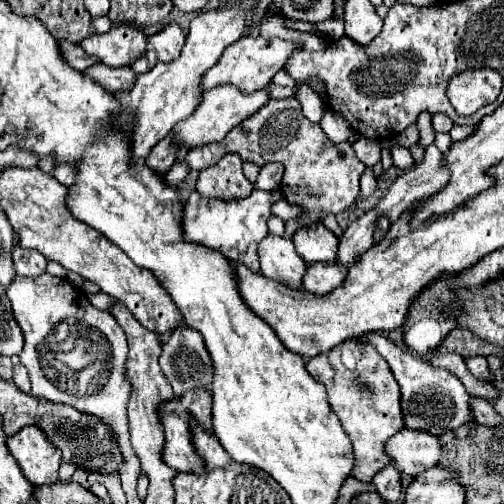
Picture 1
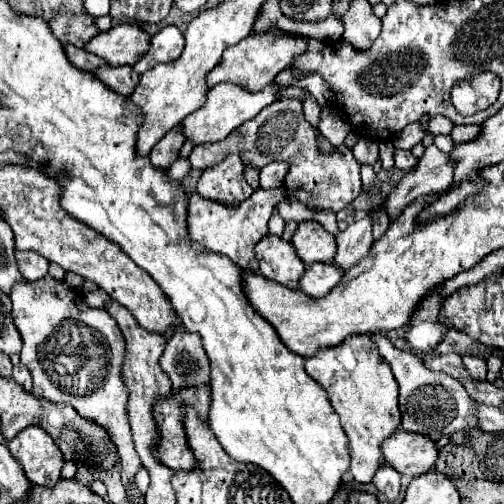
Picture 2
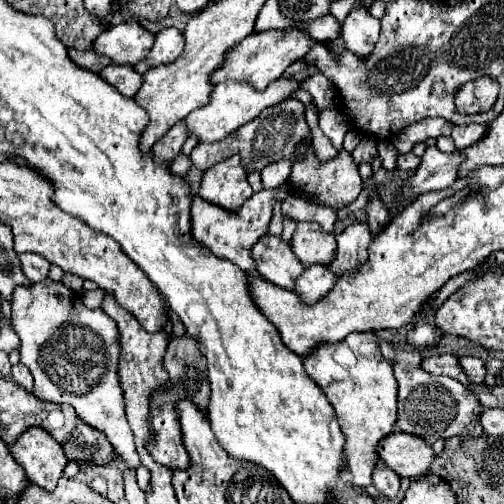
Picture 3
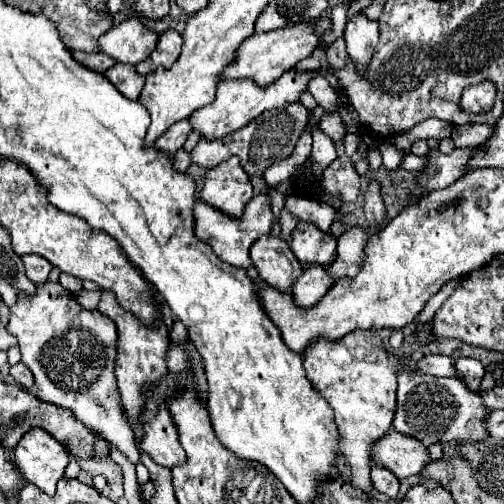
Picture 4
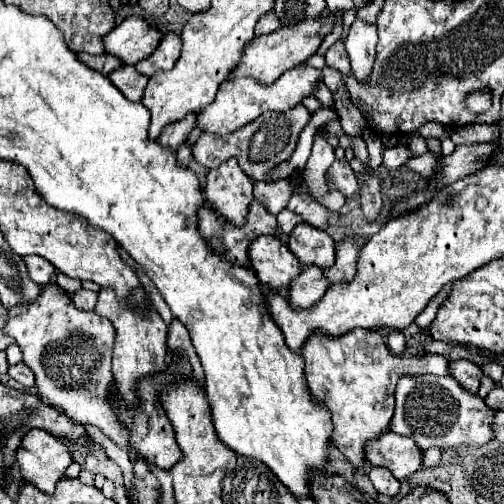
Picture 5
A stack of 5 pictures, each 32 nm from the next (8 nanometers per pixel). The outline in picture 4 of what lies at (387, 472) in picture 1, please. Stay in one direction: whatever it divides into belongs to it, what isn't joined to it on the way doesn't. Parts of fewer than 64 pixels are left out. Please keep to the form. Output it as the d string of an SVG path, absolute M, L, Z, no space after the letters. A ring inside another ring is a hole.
M372 466L372 472L370 472L370 478L372 478L372 484L378 492L390 496L390 498L396 498L398 494L398 488L400 488L400 482L398 478L384 466Z

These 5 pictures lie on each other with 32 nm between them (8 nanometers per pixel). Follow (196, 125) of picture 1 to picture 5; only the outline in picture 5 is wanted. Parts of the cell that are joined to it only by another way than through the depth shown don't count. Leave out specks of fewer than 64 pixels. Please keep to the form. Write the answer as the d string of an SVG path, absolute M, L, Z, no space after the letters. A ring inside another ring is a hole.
M298 64L296 68L284 72L276 82L272 84L260 84L252 78L234 78L234 80L226 80L214 102L208 104L202 114L198 116L198 126L204 130L204 132L212 132L212 134L218 134L218 136L224 136L224 134L230 134L242 126L246 126L248 122L256 120L260 114L264 112L286 112L290 108L294 108L296 104L302 104L302 100L306 96L312 96L316 86L322 82L322 70L316 70L316 68L310 68L306 64Z

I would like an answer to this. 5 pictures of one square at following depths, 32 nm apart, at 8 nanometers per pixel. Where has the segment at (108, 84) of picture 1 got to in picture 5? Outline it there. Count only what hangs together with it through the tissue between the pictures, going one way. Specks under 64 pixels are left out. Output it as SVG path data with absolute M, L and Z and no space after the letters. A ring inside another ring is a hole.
M120 66L118 70L114 70L110 76L110 82L132 102L140 102L144 96L144 88L148 84L148 76L142 76L136 72L134 66Z

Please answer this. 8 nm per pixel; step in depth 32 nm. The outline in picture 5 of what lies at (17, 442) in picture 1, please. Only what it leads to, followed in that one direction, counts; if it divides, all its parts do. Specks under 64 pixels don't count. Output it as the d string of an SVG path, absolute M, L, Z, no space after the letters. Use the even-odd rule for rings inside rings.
M30 430L16 452L22 478L36 484L44 492L54 492L54 486L64 478L66 468L72 464L70 450L46 430Z

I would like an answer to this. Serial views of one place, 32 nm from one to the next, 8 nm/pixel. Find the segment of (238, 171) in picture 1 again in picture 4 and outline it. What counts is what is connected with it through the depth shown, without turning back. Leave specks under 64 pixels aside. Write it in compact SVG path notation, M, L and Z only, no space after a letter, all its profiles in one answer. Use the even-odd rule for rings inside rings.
M236 156L206 172L200 198L234 220L242 218L244 206L252 198L252 184L248 174L240 168Z

